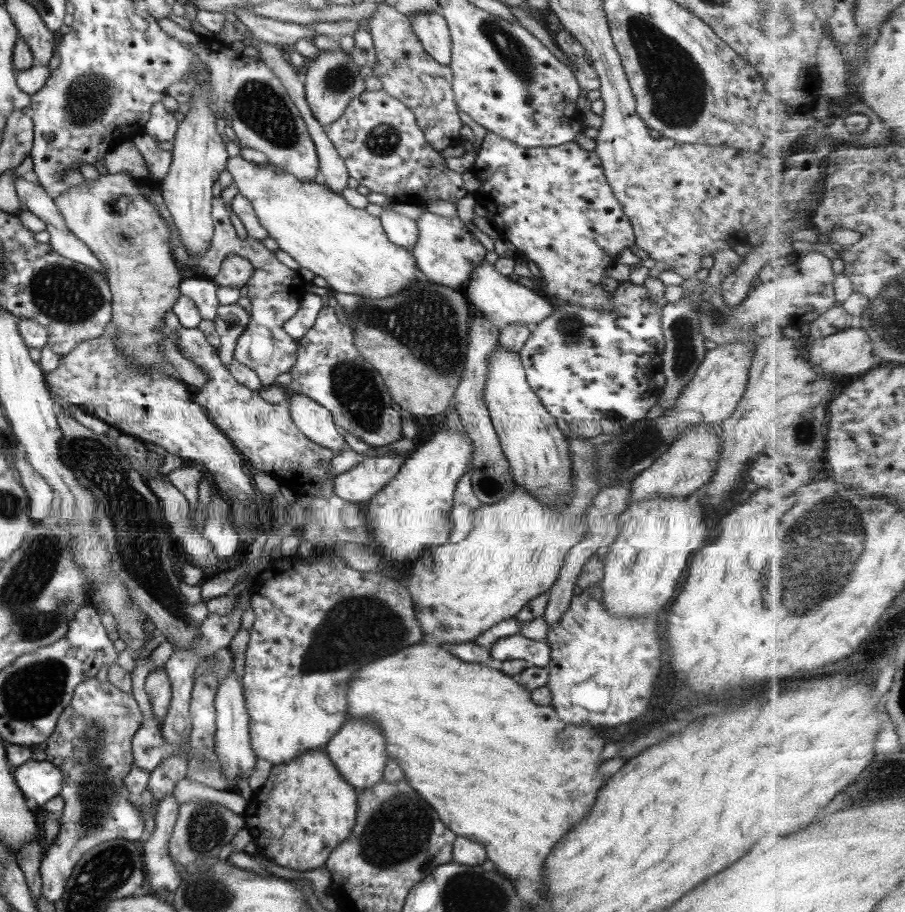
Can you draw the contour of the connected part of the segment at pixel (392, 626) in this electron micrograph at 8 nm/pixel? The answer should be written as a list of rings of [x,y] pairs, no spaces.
[[[333,555],[329,558],[320,558],[320,560],[312,562],[312,564],[302,562],[298,556],[272,559],[265,570],[258,572],[255,578],[255,586],[250,593],[250,604],[253,607],[255,620],[252,628],[249,629],[250,638],[246,648],[246,656],[244,656],[245,668],[241,684],[243,685],[244,696],[246,697],[245,703],[250,715],[251,747],[257,758],[266,759],[273,765],[286,764],[307,750],[324,748],[325,744],[340,730],[340,727],[346,721],[346,690],[348,690],[350,678],[366,664],[388,657],[390,654],[396,654],[403,648],[423,642],[422,639],[425,636],[416,616],[414,602],[412,602],[410,592],[408,592],[404,582],[392,580],[383,574],[376,574],[375,572],[363,573],[353,570],[347,566],[342,558],[335,558]]]

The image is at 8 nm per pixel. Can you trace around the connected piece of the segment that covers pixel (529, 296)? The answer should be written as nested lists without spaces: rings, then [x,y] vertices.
[[[486,260],[479,262],[472,269],[471,277],[467,280],[464,290],[468,294],[470,303],[474,304],[482,312],[485,320],[494,325],[498,331],[516,323],[534,327],[553,313],[554,306],[548,303],[548,299],[540,296],[540,292],[512,281],[510,276],[502,275],[493,264]]]

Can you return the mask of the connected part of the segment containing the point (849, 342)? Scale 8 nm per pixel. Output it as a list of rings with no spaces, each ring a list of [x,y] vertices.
[[[850,328],[830,337],[809,339],[806,348],[810,352],[808,360],[820,364],[827,372],[852,376],[868,373],[878,366],[872,338],[862,328]]]

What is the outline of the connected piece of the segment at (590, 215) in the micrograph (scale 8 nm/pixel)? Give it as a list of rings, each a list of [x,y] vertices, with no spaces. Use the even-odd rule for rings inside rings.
[[[488,131],[480,144],[480,150],[476,154],[476,160],[471,170],[474,176],[482,182],[480,188],[473,193],[473,196],[476,197],[477,204],[481,204],[486,208],[487,217],[493,223],[495,230],[499,234],[499,240],[504,240],[507,244],[514,246],[517,250],[517,255],[526,260],[532,260],[538,266],[540,274],[542,274],[541,279],[545,281],[543,287],[546,294],[556,296],[560,302],[568,301],[579,304],[584,308],[603,311],[611,309],[609,292],[604,291],[600,287],[600,281],[605,276],[604,271],[606,267],[617,263],[618,254],[622,250],[626,250],[626,248],[635,246],[635,234],[632,223],[623,213],[622,207],[618,204],[618,199],[614,197],[612,189],[610,189],[610,184],[606,181],[600,157],[594,151],[582,150],[582,147],[575,140],[554,147],[524,148],[515,142],[500,137],[499,134]]]

